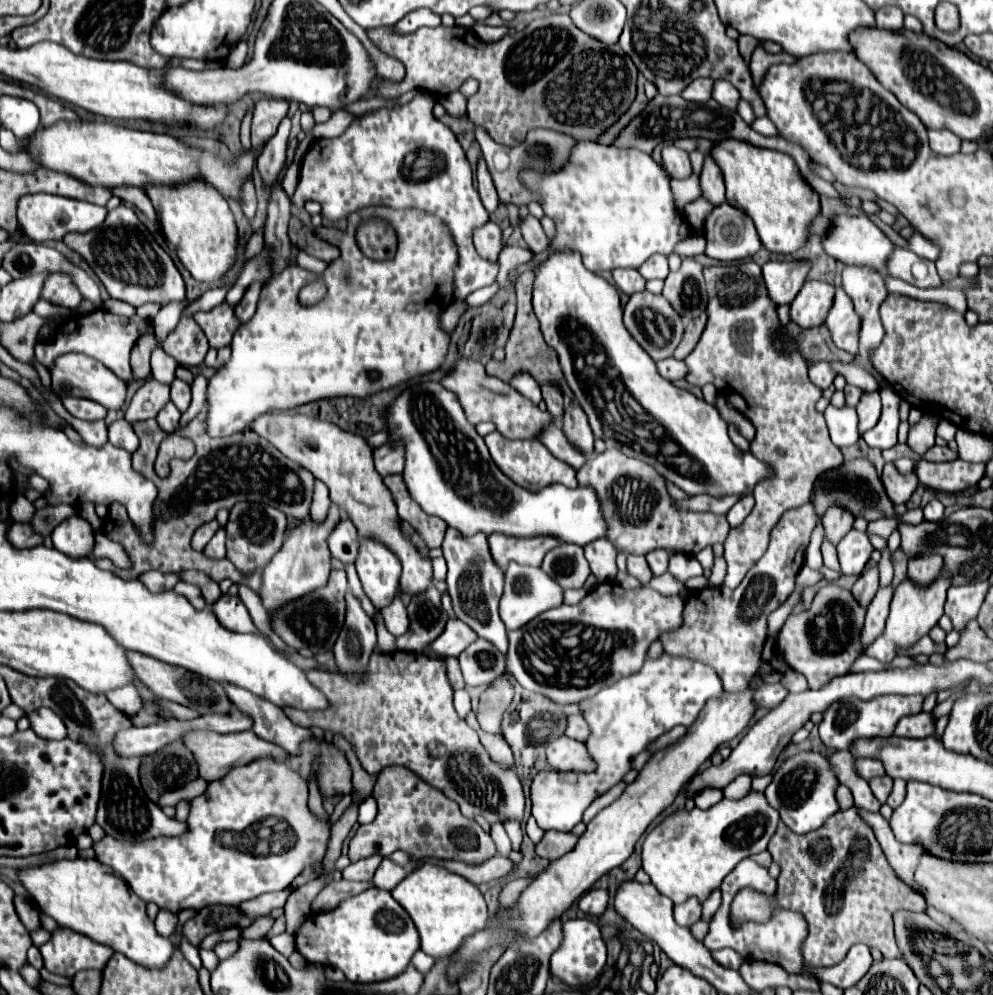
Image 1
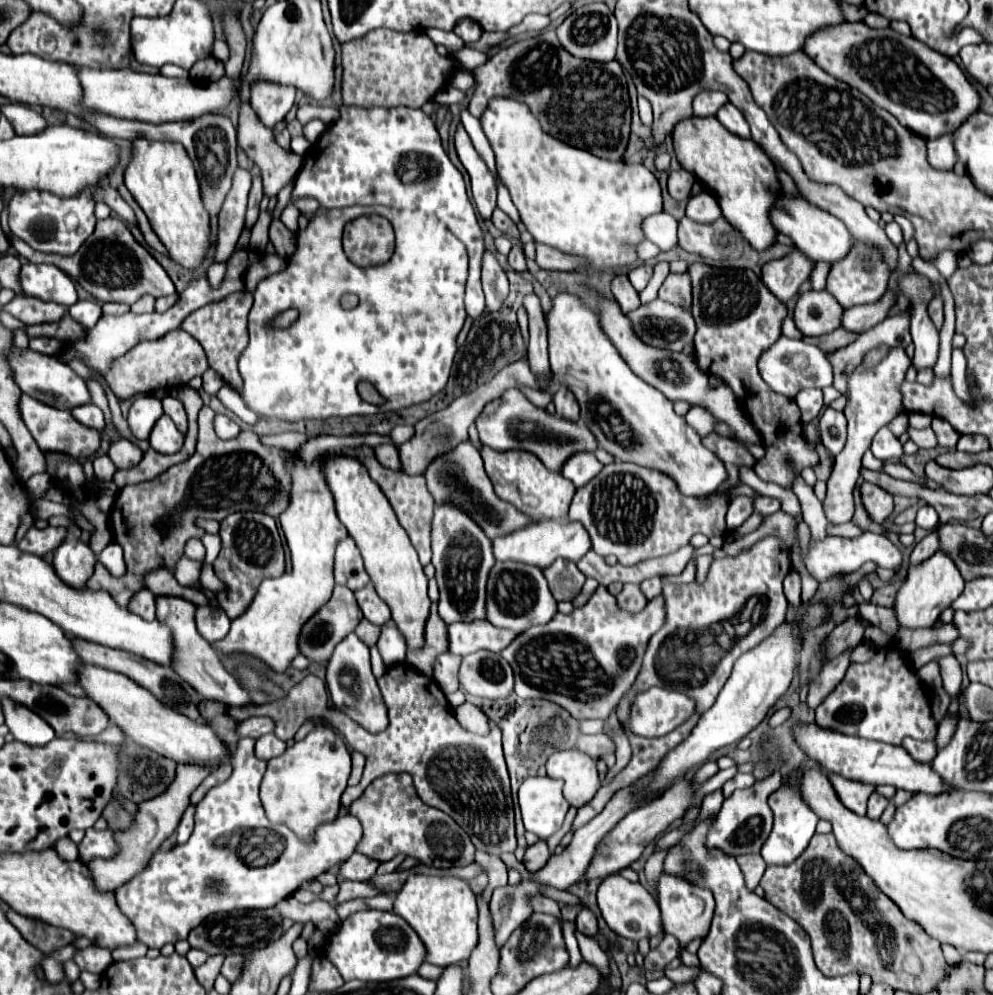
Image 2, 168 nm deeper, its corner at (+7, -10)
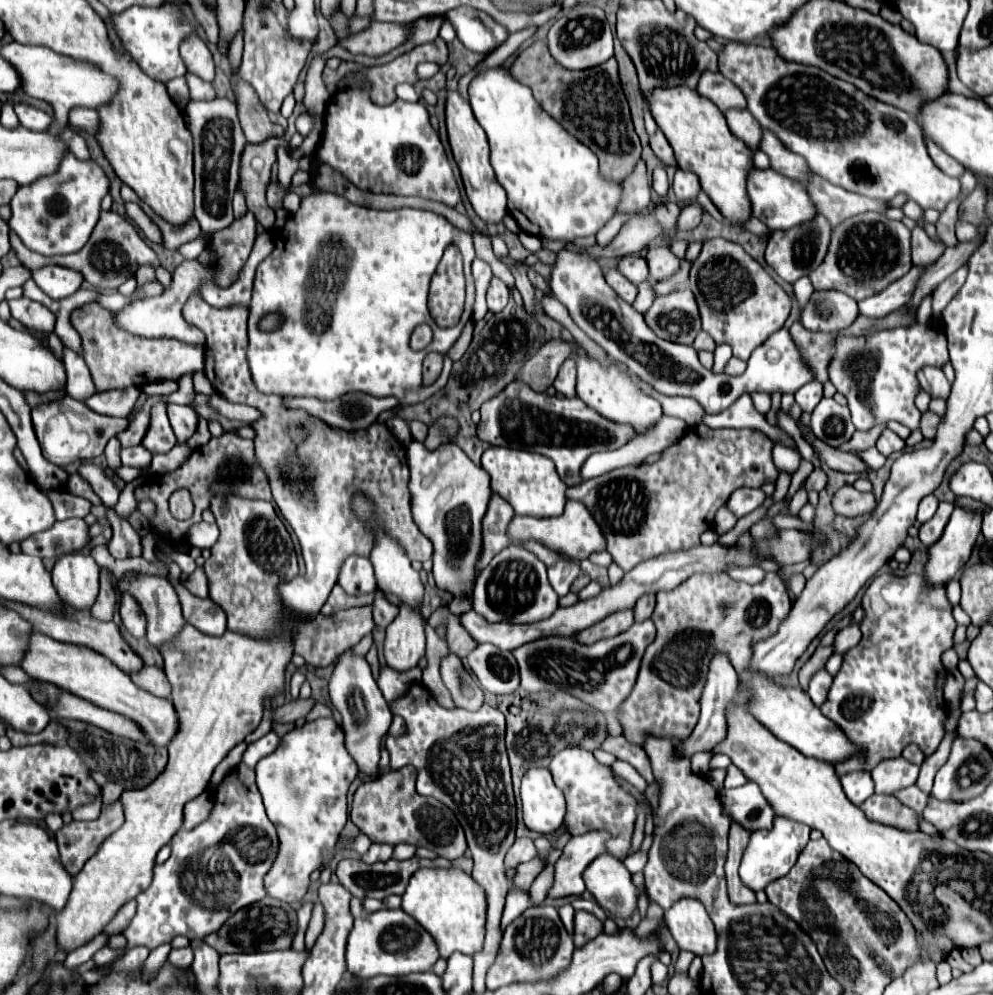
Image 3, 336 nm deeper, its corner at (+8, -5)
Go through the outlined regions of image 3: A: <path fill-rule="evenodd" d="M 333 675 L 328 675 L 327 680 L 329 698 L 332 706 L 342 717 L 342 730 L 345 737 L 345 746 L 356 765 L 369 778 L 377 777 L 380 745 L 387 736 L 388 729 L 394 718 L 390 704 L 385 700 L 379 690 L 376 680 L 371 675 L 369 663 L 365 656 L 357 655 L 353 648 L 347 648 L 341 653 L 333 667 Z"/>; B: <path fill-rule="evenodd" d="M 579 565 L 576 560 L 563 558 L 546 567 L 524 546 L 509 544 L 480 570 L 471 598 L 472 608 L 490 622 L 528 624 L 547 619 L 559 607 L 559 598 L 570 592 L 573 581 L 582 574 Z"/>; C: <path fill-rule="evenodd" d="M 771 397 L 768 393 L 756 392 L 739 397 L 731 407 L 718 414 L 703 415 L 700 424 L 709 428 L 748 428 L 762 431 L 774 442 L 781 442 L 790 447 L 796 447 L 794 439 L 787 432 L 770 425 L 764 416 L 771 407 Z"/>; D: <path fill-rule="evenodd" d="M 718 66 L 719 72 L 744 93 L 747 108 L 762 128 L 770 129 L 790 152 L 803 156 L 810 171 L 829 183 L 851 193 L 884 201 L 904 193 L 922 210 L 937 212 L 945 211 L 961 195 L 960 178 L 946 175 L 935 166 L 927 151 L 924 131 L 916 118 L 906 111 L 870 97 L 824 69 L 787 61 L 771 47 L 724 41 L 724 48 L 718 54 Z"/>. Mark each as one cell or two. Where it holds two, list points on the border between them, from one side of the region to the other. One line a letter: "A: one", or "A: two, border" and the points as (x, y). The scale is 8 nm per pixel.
A: one
B: two, border (548, 567), (546, 569), (548, 583), (559, 597)
C: two, border (750, 394), (754, 408), (764, 414)
D: one

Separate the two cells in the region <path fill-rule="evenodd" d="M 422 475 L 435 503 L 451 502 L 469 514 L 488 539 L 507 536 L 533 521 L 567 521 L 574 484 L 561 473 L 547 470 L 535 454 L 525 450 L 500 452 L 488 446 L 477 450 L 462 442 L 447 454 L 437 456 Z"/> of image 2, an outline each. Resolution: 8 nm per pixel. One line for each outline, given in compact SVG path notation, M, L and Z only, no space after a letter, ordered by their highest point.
M462 442L447 454L437 456L422 475L435 503L451 502L460 507L482 528L488 539L507 536L533 522L527 514L496 495L493 483L485 472L480 451L469 442Z
M483 446L480 455L485 472L493 483L494 492L501 500L512 504L523 514L527 514L532 521L542 519L567 521L570 503L577 488L561 473L552 473L551 470L547 470L535 454L525 450L500 452Z

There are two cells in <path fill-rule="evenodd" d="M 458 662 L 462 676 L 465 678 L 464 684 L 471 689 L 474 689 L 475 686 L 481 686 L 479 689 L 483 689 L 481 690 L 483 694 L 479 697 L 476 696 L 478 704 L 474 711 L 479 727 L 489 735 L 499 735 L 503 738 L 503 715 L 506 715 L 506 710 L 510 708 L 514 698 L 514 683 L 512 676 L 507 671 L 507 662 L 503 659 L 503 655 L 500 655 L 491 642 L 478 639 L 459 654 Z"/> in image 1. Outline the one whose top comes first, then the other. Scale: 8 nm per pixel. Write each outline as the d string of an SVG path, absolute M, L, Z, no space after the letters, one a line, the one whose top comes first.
M485 639L475 640L470 646L467 646L458 656L461 673L465 678L464 684L474 689L475 686L481 686L479 689L488 687L492 680L502 676L507 670L507 662L503 659L503 655L497 651L494 644L487 642Z
M505 670L502 676L492 680L481 692L481 696L476 696L478 704L474 711L479 727L489 735L499 735L503 738L503 715L506 715L506 710L510 708L514 698L512 676Z

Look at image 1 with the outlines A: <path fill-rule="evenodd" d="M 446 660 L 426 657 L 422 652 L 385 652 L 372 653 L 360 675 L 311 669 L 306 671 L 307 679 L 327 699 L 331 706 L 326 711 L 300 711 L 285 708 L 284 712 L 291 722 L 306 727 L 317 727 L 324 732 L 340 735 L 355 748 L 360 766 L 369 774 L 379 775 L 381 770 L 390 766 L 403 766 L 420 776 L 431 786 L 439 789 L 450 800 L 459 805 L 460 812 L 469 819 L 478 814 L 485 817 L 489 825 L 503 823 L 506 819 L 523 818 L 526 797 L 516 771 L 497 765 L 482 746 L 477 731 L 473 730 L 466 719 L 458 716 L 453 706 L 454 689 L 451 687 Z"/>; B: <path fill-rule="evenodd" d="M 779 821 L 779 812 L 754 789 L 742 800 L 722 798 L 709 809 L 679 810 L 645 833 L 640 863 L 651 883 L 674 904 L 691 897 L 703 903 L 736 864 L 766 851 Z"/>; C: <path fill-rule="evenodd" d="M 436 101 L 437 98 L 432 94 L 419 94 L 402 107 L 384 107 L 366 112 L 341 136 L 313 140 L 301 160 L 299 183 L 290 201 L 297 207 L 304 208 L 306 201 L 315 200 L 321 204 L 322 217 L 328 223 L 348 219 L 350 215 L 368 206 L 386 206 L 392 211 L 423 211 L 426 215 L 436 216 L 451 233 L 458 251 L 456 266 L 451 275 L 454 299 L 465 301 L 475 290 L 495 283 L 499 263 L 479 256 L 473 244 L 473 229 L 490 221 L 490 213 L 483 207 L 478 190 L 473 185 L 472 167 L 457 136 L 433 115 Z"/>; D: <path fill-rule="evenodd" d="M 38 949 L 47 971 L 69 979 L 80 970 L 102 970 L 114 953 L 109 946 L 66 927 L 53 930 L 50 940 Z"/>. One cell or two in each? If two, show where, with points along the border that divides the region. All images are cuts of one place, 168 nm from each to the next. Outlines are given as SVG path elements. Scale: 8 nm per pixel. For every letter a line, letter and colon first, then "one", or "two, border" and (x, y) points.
A: one
B: one
C: one
D: one

